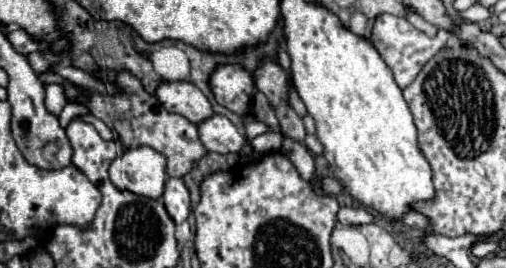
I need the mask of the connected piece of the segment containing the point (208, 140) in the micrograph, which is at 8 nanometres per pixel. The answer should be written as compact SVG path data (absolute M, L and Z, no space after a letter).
M212 115L196 125L202 145L216 153L238 153L246 141L242 133L224 115Z

